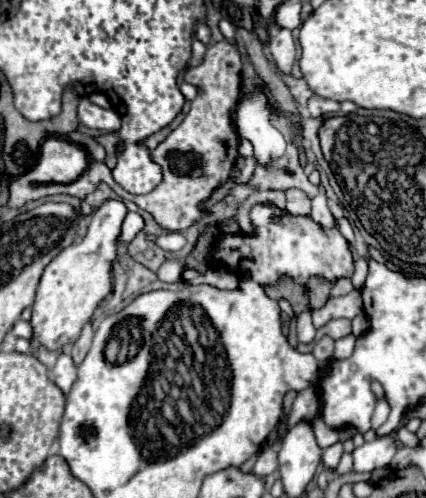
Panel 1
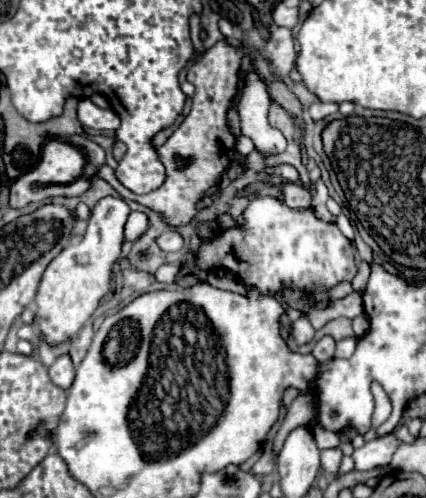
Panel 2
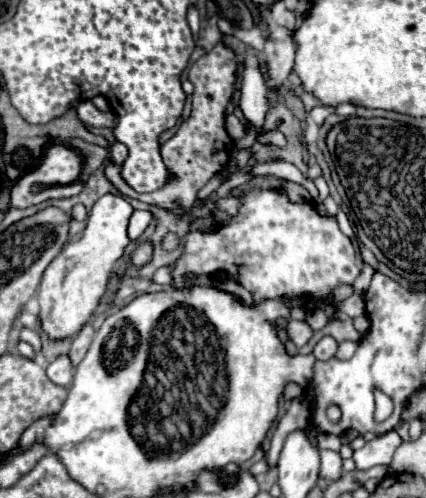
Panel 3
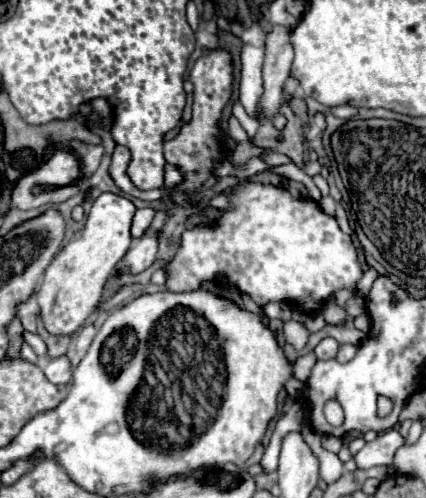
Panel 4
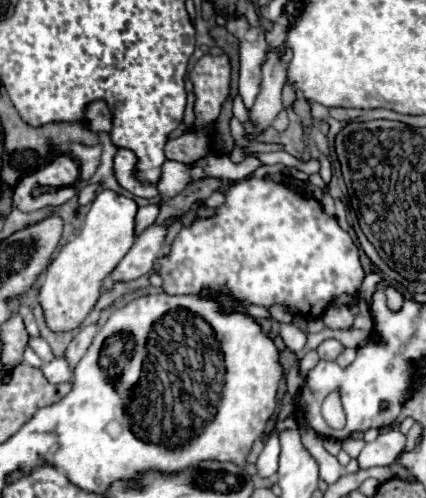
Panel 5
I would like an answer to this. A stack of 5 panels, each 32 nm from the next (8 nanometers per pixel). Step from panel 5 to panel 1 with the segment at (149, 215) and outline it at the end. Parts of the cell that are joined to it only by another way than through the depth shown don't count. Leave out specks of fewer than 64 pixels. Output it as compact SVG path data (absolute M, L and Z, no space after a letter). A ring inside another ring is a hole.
M128 212L124 224L122 224L122 234L120 234L120 246L126 246L136 238L138 232L144 228L144 218L138 212Z

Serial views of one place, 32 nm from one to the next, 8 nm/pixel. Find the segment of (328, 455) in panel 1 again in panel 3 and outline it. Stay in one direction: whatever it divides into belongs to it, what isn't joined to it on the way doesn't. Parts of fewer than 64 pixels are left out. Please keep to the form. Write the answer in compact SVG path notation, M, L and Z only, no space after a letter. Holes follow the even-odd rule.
M318 448L318 454L320 454L320 476L328 482L334 482L342 476L342 458L338 452L332 452L332 450L320 450Z

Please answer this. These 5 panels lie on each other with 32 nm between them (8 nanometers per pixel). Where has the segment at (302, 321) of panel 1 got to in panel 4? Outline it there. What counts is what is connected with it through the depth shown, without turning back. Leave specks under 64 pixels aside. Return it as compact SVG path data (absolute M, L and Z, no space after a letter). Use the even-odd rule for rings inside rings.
M288 322L288 328L284 328L284 338L288 340L288 344L292 344L296 350L302 350L308 342L310 332L306 330L304 324L300 322Z

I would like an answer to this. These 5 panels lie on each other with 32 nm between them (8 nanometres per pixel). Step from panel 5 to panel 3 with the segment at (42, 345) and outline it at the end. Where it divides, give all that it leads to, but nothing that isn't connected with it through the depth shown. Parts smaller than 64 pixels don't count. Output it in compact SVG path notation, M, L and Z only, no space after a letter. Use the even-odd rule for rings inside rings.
M20 330L20 340L24 340L24 342L28 342L32 348L34 348L34 352L36 354L40 354L42 352L42 342L40 342L40 336L38 336L38 332L34 332L34 330Z

